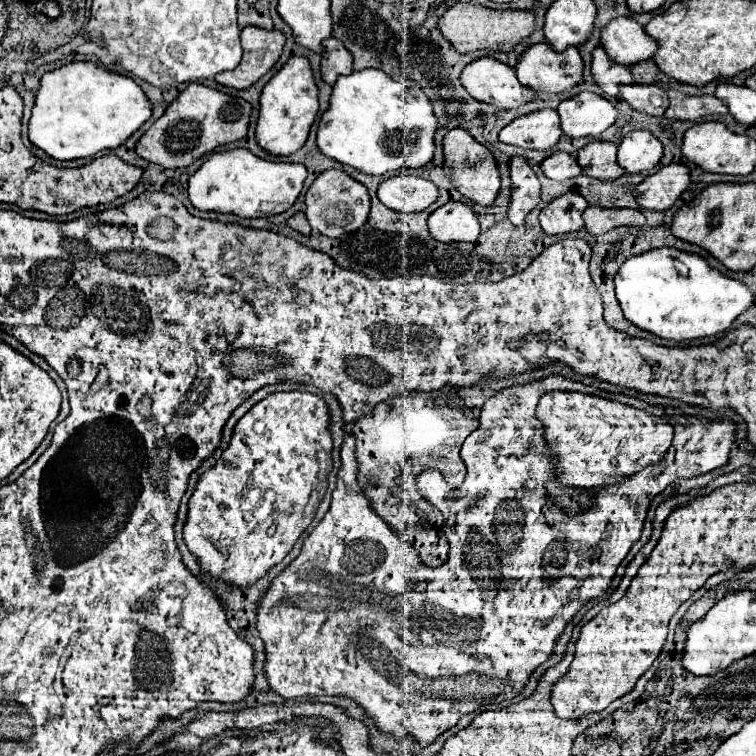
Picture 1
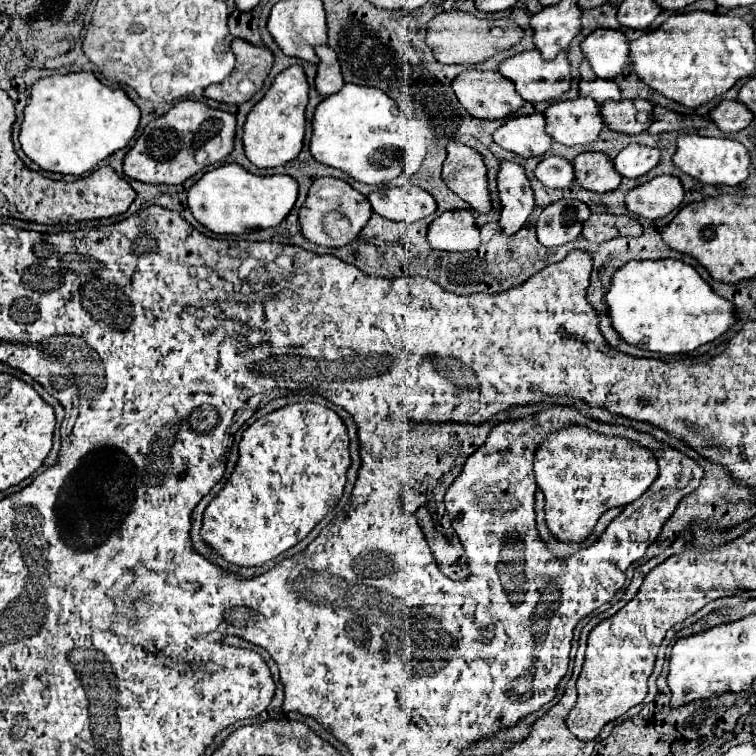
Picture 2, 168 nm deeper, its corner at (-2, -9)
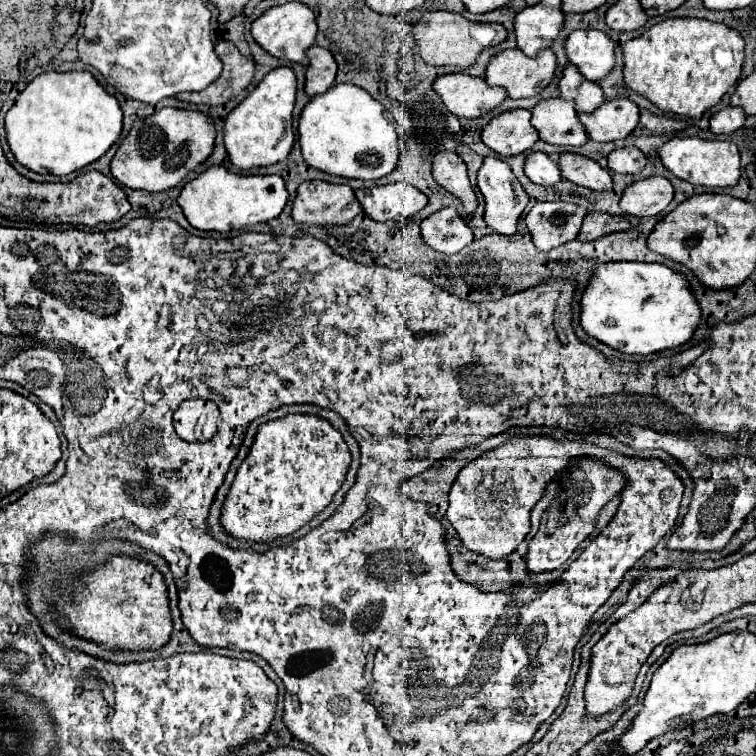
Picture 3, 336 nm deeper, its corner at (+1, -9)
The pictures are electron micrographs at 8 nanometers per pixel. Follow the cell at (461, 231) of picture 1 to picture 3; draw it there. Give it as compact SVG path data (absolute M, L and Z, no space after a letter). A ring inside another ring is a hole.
M442 208L420 224L422 240L436 252L456 254L474 240L472 230L460 218L456 208Z

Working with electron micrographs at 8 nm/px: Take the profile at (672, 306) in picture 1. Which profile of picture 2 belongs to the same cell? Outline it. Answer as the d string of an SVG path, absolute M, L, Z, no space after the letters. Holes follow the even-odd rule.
M681 260L627 262L611 278L605 300L613 328L623 340L651 352L691 352L713 342L735 324L735 306L717 296L697 270Z

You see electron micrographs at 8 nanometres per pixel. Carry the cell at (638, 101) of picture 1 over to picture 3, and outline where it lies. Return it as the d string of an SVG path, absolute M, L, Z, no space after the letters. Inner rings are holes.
M606 100L600 108L590 114L580 114L588 136L596 142L622 140L638 124L640 110L632 100Z

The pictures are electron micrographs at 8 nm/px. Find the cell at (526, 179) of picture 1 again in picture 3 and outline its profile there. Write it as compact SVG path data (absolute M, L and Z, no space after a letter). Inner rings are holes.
M484 158L484 164L478 170L478 188L484 196L486 202L486 212L484 212L484 222L498 234L506 234L512 236L516 232L516 224L518 218L522 214L522 210L528 204L528 194L524 192L524 188L520 186L520 182L516 180L516 176L512 174L512 170L508 168L506 162L498 160L498 158Z

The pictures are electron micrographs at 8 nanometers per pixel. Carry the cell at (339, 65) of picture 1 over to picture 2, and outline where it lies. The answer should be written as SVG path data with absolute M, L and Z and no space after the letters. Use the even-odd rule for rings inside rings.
M319 46L319 48L315 48L315 52L321 58L317 78L315 78L317 92L321 96L339 92L343 86L343 76L341 76L341 64L337 60L337 54L329 46Z

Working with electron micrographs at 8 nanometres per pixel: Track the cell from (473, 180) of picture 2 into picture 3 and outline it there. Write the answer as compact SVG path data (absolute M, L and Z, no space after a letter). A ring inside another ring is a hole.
M442 150L432 160L432 176L434 180L446 188L450 194L454 194L460 202L466 214L472 214L476 210L476 194L472 190L472 184L468 180L466 164L456 152Z

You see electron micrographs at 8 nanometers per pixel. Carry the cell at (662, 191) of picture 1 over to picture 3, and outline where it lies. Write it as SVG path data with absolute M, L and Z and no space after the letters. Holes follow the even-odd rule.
M650 176L630 184L624 190L620 198L620 208L622 212L632 216L656 216L672 202L672 198L672 184L662 176Z

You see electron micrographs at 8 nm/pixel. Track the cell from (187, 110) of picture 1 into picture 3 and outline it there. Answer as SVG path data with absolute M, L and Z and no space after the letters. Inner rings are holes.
M162 108L132 124L132 130L112 158L112 176L126 188L146 192L168 190L178 186L198 164L206 162L206 158L212 154L214 138L216 130L210 116L196 110Z

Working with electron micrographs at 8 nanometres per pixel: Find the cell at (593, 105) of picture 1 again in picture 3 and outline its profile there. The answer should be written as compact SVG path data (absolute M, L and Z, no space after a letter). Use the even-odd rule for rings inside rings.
M548 98L534 106L532 126L538 130L540 140L558 146L584 146L588 134L578 120L572 100Z

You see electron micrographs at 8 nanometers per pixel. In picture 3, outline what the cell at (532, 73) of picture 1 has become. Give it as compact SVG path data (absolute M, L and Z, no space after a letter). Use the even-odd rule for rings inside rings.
M512 48L512 50L502 50L490 58L484 80L490 86L502 86L506 90L508 98L518 100L518 98L536 96L540 90L544 90L550 84L550 80L554 78L554 70L556 70L556 56L552 50L546 48L546 50L540 50L536 58L528 58L518 48Z

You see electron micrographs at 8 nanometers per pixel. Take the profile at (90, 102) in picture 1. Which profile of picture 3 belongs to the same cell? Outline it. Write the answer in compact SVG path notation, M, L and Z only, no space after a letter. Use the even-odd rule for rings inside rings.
M42 72L6 112L4 130L16 162L24 168L42 176L68 176L98 160L118 140L122 108L90 72Z

